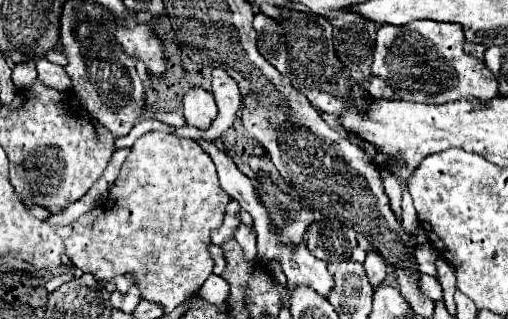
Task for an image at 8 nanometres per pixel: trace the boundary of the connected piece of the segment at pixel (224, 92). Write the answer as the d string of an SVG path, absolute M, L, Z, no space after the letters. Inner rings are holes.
M222 68L212 70L212 94L218 104L218 118L212 122L212 126L208 130L198 130L194 126L186 125L175 128L175 136L192 138L192 140L214 140L234 124L236 112L242 104L242 94L238 92L234 78L230 78Z

